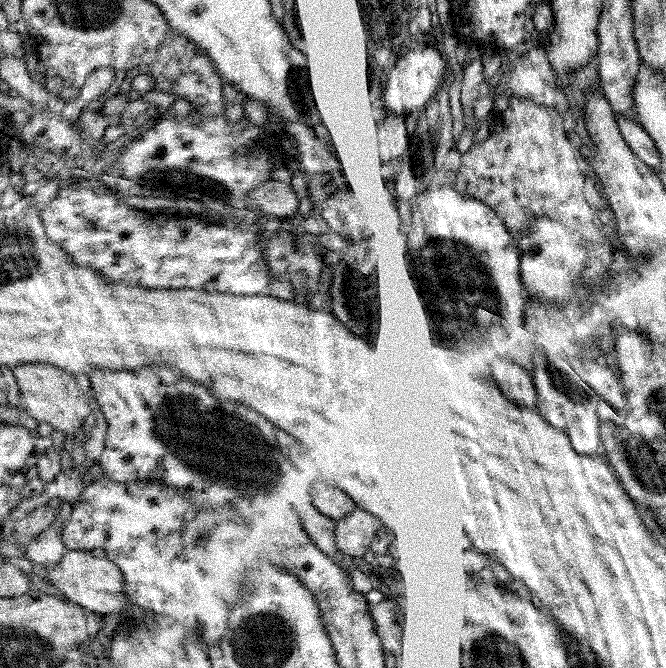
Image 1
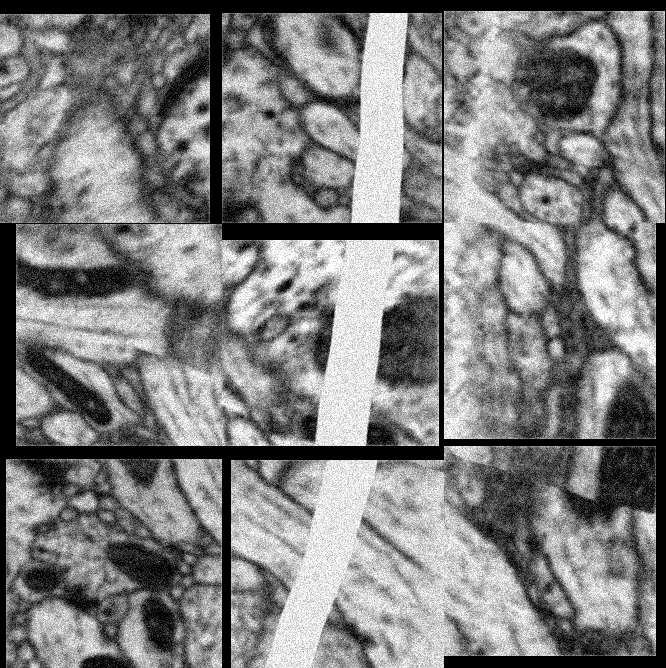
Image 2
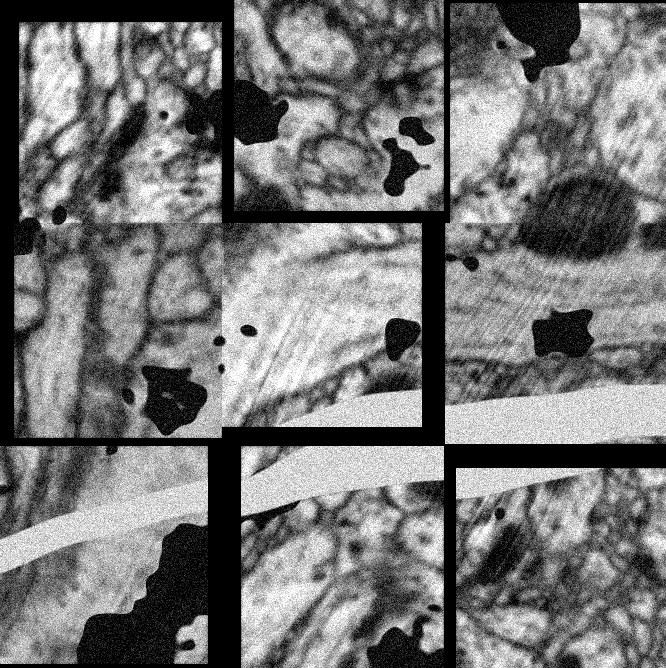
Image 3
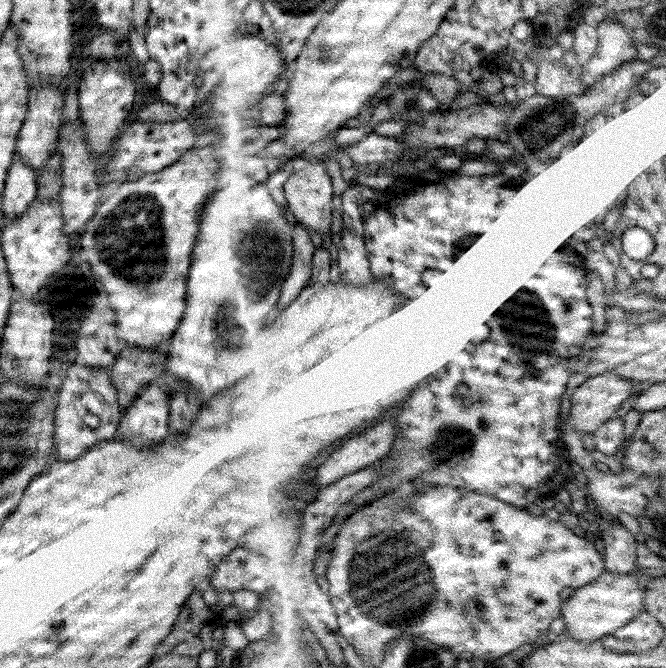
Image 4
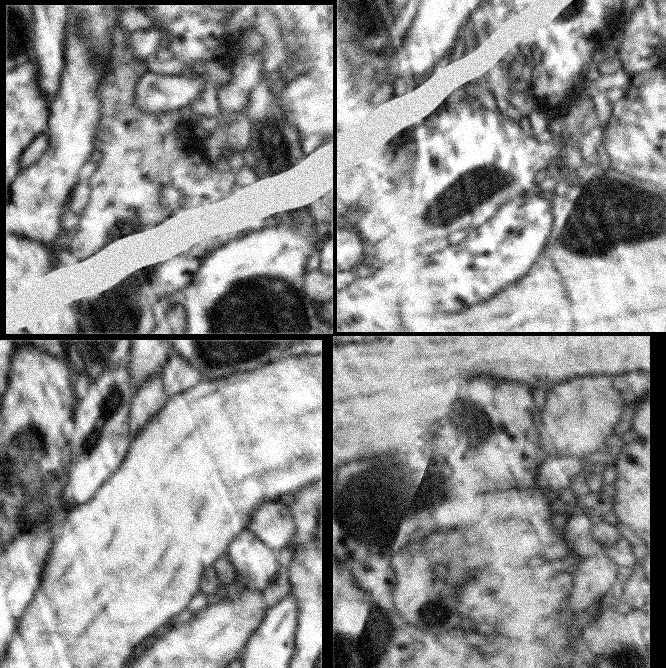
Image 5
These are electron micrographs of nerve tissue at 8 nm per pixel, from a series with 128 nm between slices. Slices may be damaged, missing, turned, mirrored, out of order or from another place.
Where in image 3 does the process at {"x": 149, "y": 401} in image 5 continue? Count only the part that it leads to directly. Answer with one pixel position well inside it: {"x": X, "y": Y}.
{"x": 177, "y": 296}

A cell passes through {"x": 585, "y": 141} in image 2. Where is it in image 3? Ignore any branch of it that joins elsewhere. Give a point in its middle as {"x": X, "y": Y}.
{"x": 70, "y": 141}

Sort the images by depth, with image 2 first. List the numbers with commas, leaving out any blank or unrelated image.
2, 3, 5, 1, 4

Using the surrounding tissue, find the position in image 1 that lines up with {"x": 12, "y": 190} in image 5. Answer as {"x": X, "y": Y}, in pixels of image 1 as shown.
{"x": 653, "y": 178}

